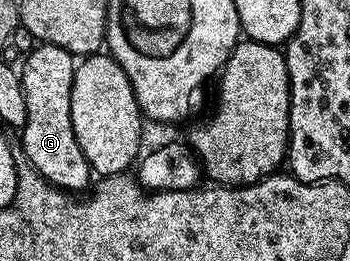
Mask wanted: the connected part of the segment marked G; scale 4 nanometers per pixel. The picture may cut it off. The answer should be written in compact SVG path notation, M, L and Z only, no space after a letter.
M38 43L33 51L24 57L24 60L25 65L19 68L21 88L25 91L25 133L21 136L21 144L25 147L24 159L32 164L37 173L44 180L49 181L54 188L68 190L73 194L80 193L77 192L80 188L90 187L91 169L83 150L79 150L79 142L71 126L71 86L73 85L75 57L54 44Z

